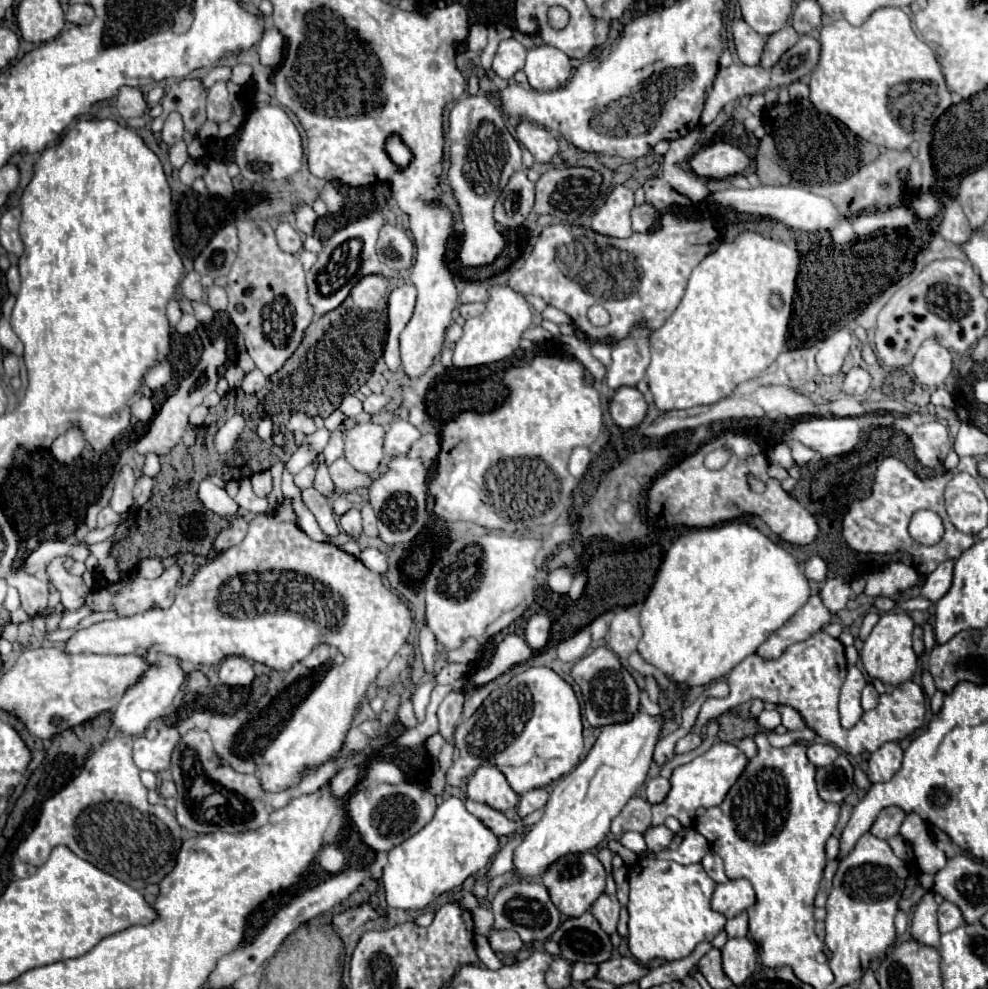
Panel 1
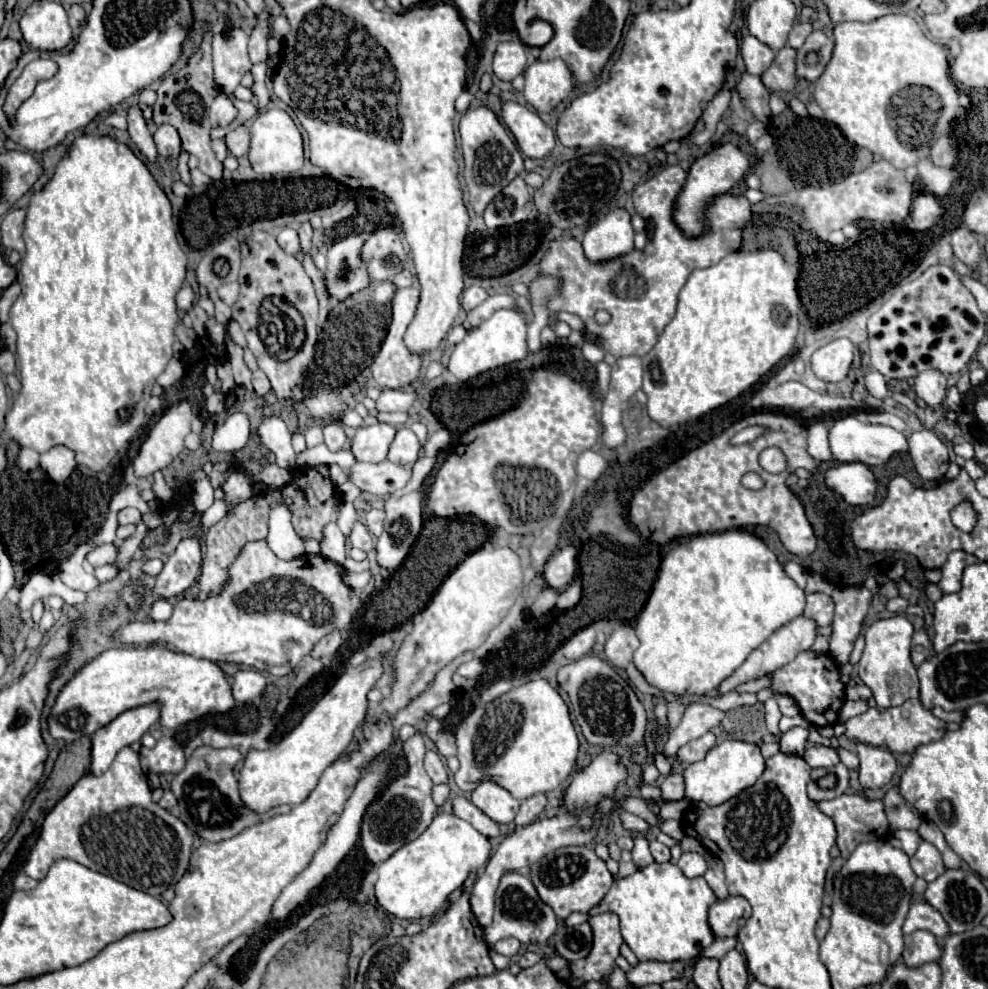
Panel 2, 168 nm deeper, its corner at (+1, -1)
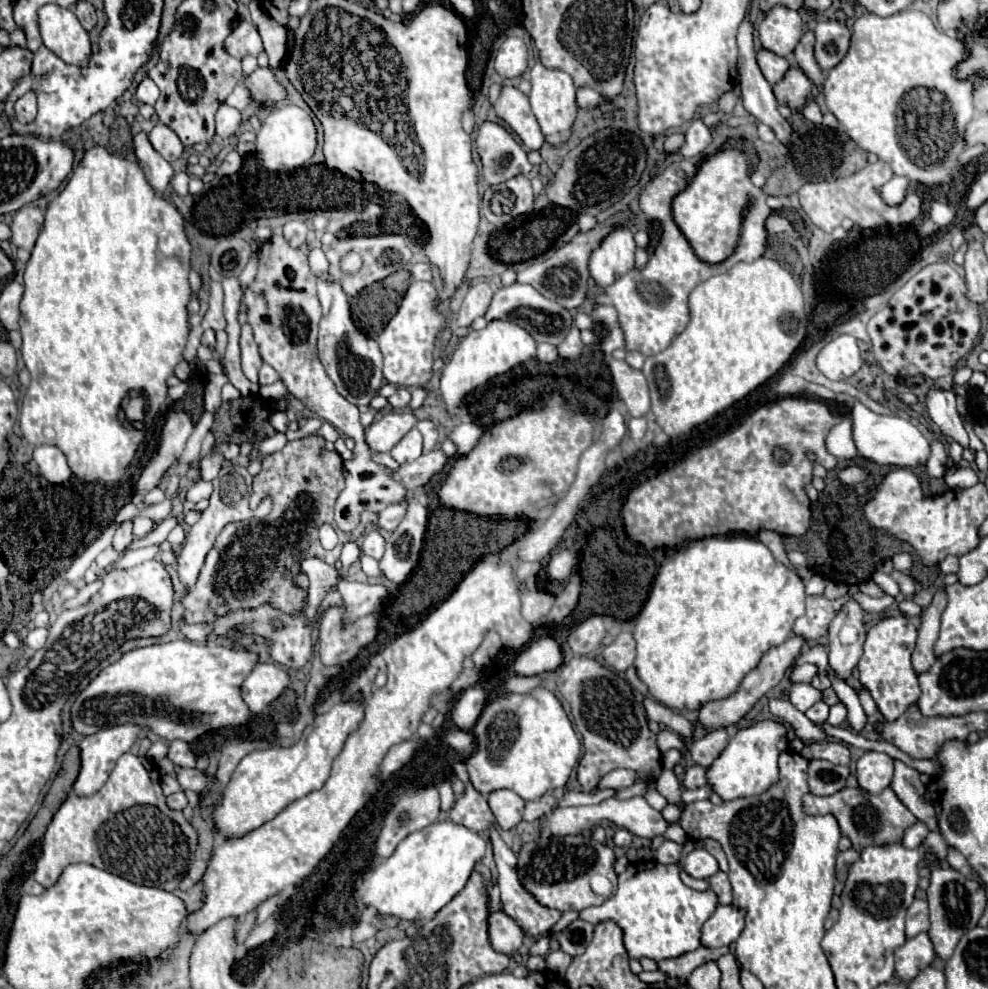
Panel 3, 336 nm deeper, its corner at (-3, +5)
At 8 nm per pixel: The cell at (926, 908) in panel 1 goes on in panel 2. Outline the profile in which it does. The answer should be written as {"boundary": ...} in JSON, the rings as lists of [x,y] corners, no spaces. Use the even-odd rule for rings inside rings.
{"boundary":[[[913,932],[905,936],[905,950],[903,950],[903,962],[909,968],[917,968],[927,962],[937,962],[941,956],[941,948],[937,944],[937,938],[931,932]]]}

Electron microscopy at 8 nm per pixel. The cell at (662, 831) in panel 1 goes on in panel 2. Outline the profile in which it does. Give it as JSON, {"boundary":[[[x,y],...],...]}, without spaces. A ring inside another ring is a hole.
{"boundary":[[[651,840],[649,846],[651,846],[651,854],[653,854],[655,862],[669,862],[671,860],[671,852],[669,852],[669,848],[665,844],[661,844],[657,840]]]}

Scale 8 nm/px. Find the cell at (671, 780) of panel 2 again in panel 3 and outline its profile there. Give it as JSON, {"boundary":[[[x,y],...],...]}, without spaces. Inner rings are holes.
{"boundary":[[[691,766],[685,770],[683,774],[683,788],[701,788],[705,786],[707,780],[705,780],[705,768],[703,766]]]}

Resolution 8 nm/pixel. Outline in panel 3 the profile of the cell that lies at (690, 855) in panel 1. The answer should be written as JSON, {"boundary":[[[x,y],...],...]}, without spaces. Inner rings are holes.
{"boundary":[[[697,848],[697,850],[689,852],[683,858],[683,868],[693,878],[705,878],[707,880],[707,878],[711,878],[719,870],[719,864],[717,864],[717,860],[707,850]]]}

